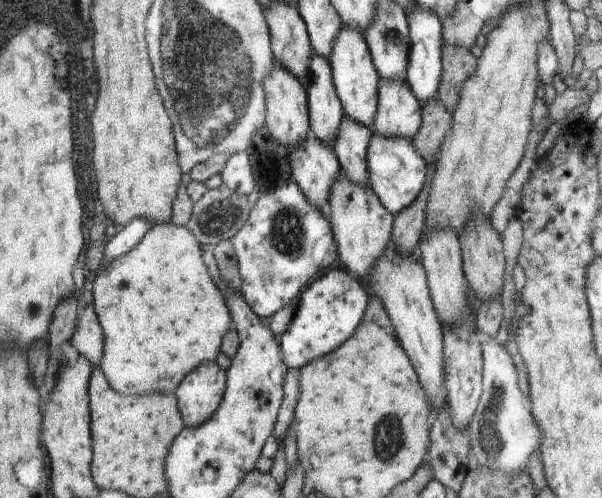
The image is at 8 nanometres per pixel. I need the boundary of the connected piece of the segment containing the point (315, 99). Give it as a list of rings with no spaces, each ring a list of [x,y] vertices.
[[[316,53],[305,87],[309,92],[312,137],[333,148],[346,114],[335,91],[333,68],[330,65],[330,61]]]

